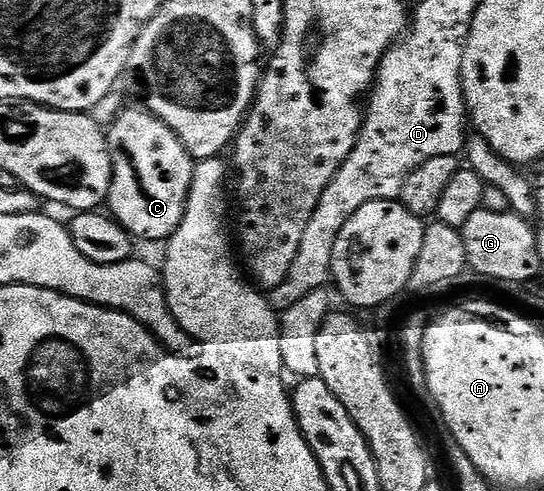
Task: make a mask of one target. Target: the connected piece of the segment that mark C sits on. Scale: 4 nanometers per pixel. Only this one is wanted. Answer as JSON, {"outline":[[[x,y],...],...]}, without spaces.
{"outline":[[[145,107],[129,108],[119,113],[106,132],[106,144],[110,147],[112,165],[108,212],[131,237],[166,242],[178,229],[186,213],[186,199],[190,193],[196,161],[166,123],[156,119]]]}

